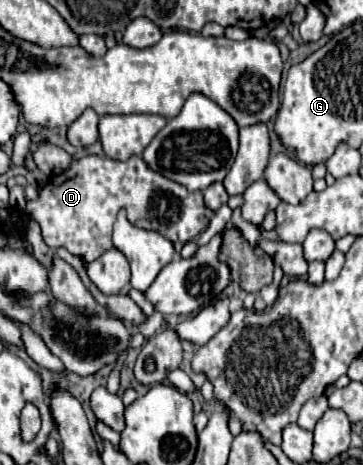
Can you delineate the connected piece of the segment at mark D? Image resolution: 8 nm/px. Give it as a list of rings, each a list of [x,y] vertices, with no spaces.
[[[85,156],[75,160],[63,174],[51,178],[39,198],[27,202],[25,214],[39,222],[45,244],[49,248],[65,248],[85,262],[93,262],[103,252],[113,248],[111,230],[117,212],[125,208],[127,218],[145,230],[155,230],[171,242],[189,242],[197,238],[211,222],[213,212],[203,202],[203,192],[189,192],[181,184],[147,168],[141,156],[131,156],[125,162],[105,156]]]

